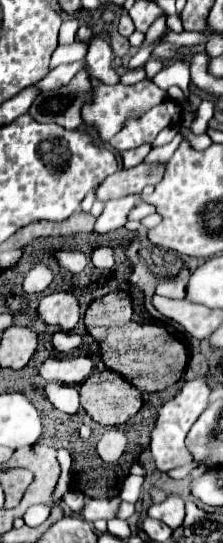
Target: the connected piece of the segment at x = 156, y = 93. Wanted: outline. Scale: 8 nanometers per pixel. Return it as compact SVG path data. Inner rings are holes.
M93 79L93 93L93 103L85 105L83 119L97 129L97 135L103 143L107 143L117 131L121 131L121 123L125 123L125 115L129 115L129 111L147 111L149 107L155 107L157 103L163 103L167 99L167 93L161 91L151 79L139 81L137 85L105 85Z

